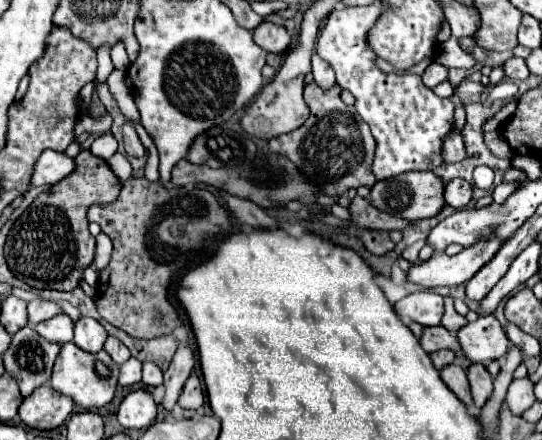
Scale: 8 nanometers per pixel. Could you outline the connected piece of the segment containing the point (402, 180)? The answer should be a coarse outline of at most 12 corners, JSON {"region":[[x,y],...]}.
{"region":[[433,172],[377,180],[369,200],[405,220],[431,218],[445,206]]}

